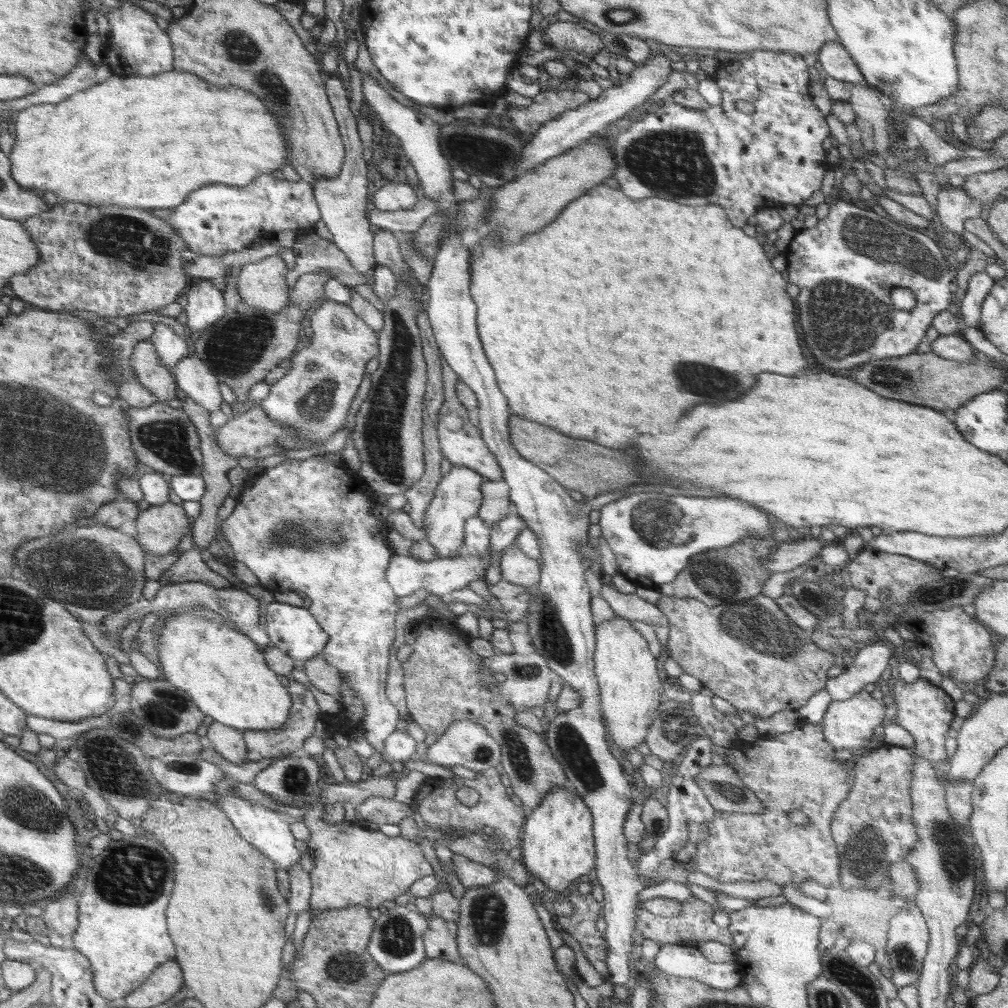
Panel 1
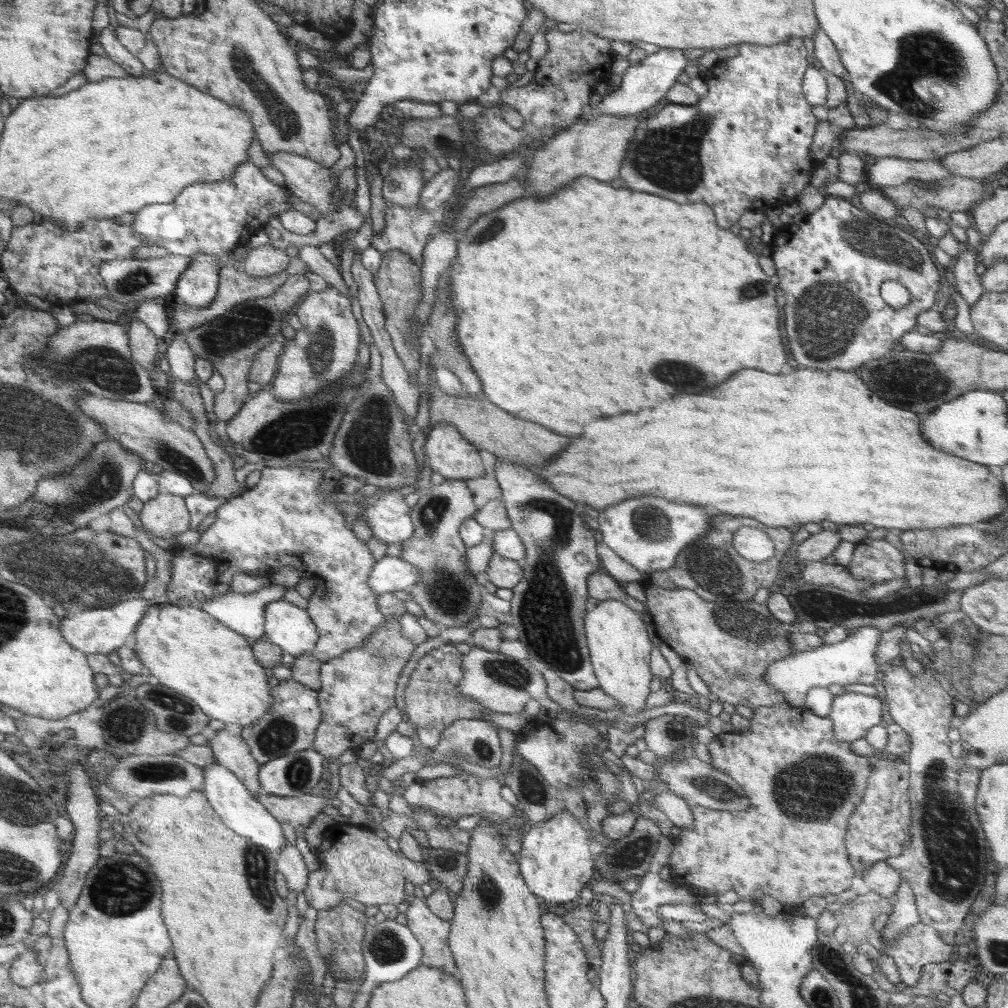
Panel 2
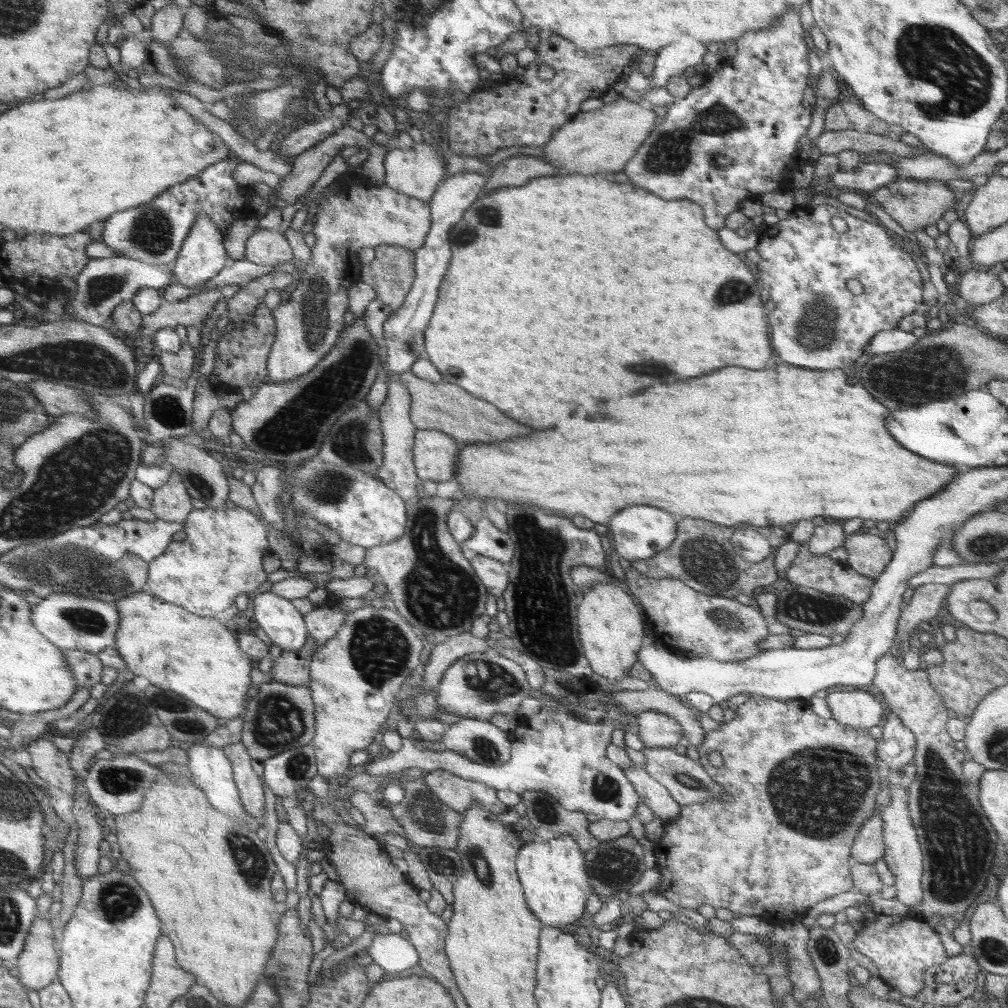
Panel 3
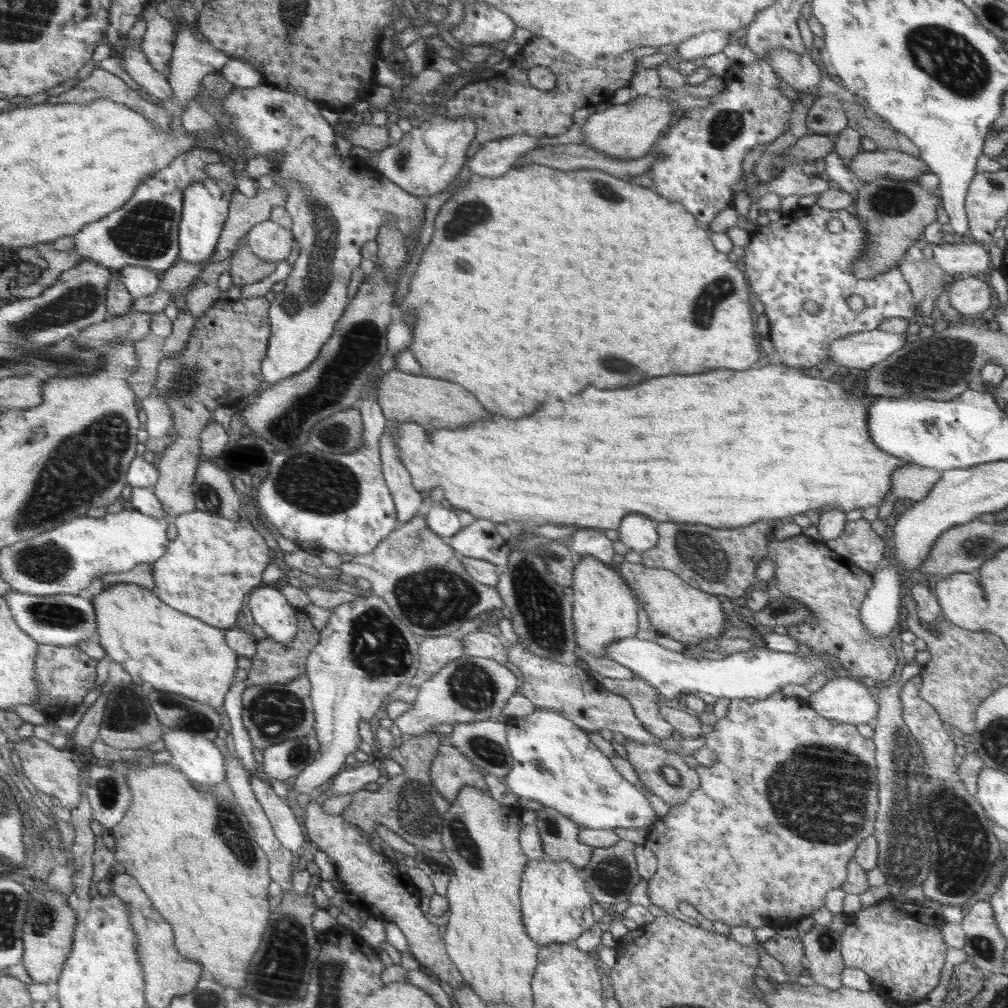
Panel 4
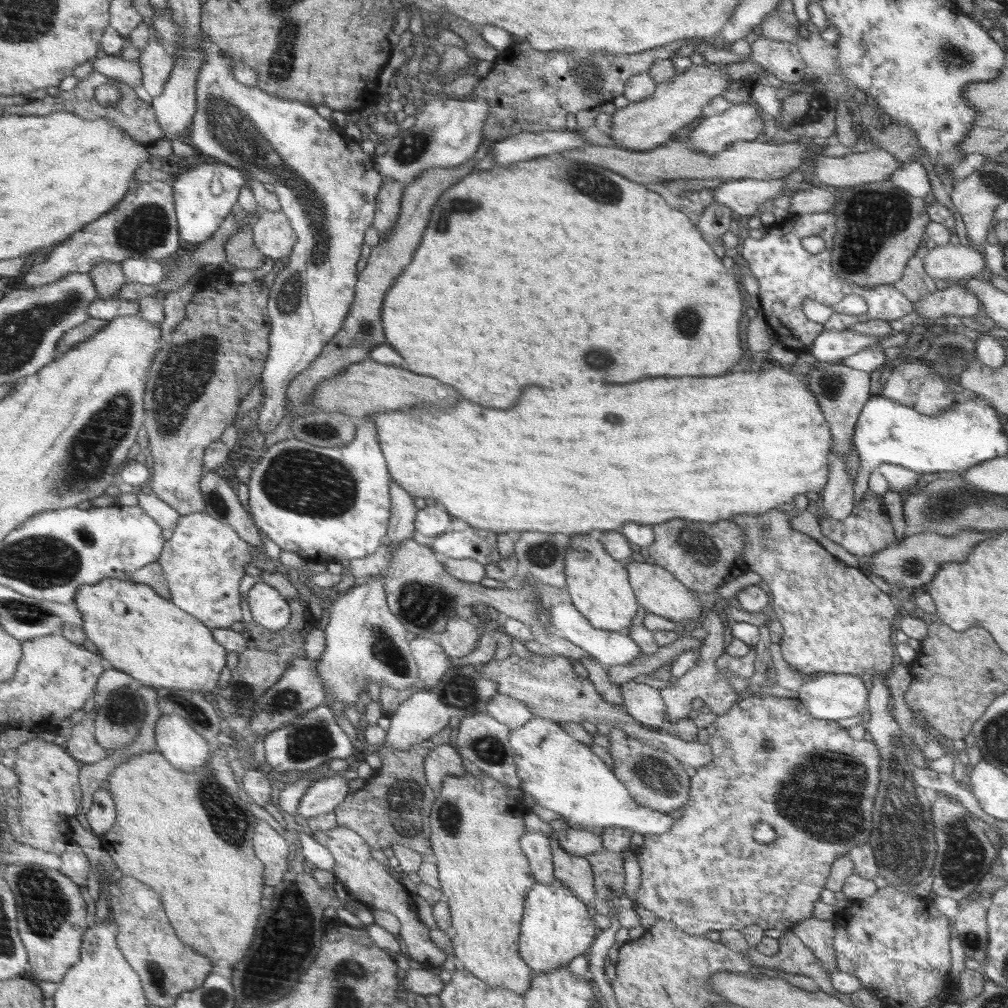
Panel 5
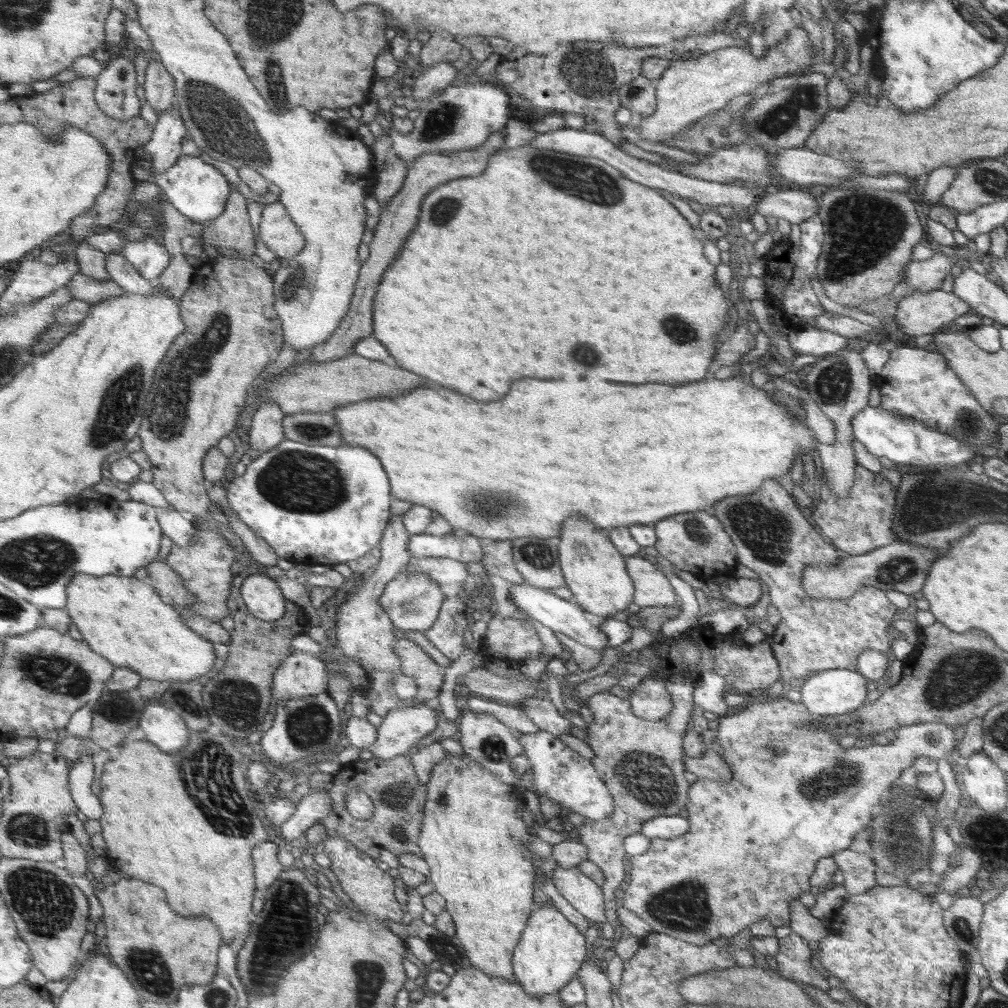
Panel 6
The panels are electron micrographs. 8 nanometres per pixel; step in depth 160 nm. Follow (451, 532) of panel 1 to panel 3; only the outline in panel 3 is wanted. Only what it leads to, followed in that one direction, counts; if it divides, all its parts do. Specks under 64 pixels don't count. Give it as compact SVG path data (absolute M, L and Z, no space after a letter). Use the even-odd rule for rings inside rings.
M426 495L423 498L418 499L413 505L407 506L407 515L408 520L405 528L404 535L400 539L396 539L392 543L381 544L378 547L372 547L366 549L365 558L363 563L366 564L368 570L376 570L376 574L379 576L379 582L382 582L386 586L387 593L385 598L391 607L395 608L398 613L401 614L402 618L405 618L406 622L409 622L409 625L412 625L418 633L421 633L425 636L433 634L434 638L447 638L451 636L456 636L465 632L468 632L471 628L474 620L478 619L484 614L484 604L486 604L486 596L488 589L485 587L483 581L476 573L476 569L473 568L473 565L469 563L469 560L462 555L461 545L454 540L454 537L448 532L447 529L447 514L456 508L458 502L452 498L446 499L440 496L430 497Z

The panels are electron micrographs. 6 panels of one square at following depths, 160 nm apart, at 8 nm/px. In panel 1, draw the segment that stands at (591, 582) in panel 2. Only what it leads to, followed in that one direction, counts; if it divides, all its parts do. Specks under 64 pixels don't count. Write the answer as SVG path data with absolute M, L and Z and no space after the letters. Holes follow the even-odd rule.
M607 579L603 582L599 596L610 605L616 616L630 622L638 621L651 626L655 630L660 645L665 648L662 652L669 649L668 619L655 604L638 597L636 593L625 594L618 591Z

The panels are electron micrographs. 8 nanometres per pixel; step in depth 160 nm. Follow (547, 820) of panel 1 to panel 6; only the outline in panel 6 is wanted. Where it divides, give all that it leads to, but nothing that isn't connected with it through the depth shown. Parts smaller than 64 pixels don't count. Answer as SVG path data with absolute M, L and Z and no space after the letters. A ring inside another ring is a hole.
M543 904L543 907L540 910L535 910L529 918L528 926L513 952L516 982L522 986L522 989L529 996L542 996L559 992L582 968L582 962L584 962L584 958L587 958L586 938L588 938L588 935L582 933L577 925L573 924L554 904Z

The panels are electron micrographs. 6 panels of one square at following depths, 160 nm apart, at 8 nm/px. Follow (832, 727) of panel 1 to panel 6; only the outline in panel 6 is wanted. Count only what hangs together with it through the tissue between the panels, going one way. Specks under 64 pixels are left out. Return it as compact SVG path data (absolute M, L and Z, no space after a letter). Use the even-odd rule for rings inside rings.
M854 669L820 671L798 684L801 703L818 715L844 715L865 704L866 681Z

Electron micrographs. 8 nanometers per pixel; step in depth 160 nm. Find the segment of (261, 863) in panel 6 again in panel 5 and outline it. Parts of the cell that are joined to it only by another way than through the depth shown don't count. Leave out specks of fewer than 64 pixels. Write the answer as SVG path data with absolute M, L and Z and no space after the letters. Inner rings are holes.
M258 820L254 849L257 857L265 864L266 885L276 887L284 878L284 873L290 870L290 859L295 855L293 848L289 847L286 836L280 836L266 821Z

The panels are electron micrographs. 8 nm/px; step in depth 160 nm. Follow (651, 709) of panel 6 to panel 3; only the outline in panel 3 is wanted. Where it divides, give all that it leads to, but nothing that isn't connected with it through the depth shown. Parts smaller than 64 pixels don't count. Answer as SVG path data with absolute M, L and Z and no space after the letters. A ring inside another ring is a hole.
M646 711L637 716L639 738L645 747L673 748L684 736L683 728L674 717L662 712Z

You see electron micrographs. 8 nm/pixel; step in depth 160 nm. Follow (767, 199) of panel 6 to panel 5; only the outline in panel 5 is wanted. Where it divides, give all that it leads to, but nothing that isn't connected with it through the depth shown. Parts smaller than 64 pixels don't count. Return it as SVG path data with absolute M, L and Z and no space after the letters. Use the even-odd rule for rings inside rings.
M814 186L805 191L798 191L790 197L791 215L812 214L830 211L838 198L820 186Z

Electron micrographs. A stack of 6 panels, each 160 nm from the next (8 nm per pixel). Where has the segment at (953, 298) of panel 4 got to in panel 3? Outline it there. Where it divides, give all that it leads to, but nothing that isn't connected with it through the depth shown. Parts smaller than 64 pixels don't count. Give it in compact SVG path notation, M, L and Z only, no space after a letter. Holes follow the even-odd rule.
M969 268L967 272L961 276L960 282L958 283L958 295L954 297L963 298L969 304L970 309L976 307L979 304L992 303L1002 293L1005 292L1002 281L999 277L994 275L991 271L980 272L978 269Z

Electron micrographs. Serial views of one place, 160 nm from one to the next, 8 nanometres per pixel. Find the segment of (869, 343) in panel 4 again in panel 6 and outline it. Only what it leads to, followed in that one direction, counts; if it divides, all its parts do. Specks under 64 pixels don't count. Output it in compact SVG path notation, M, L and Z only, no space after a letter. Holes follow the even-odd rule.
M817 326L790 330L788 341L796 354L813 355L816 358L826 357L849 347L848 338L828 330L820 330Z

